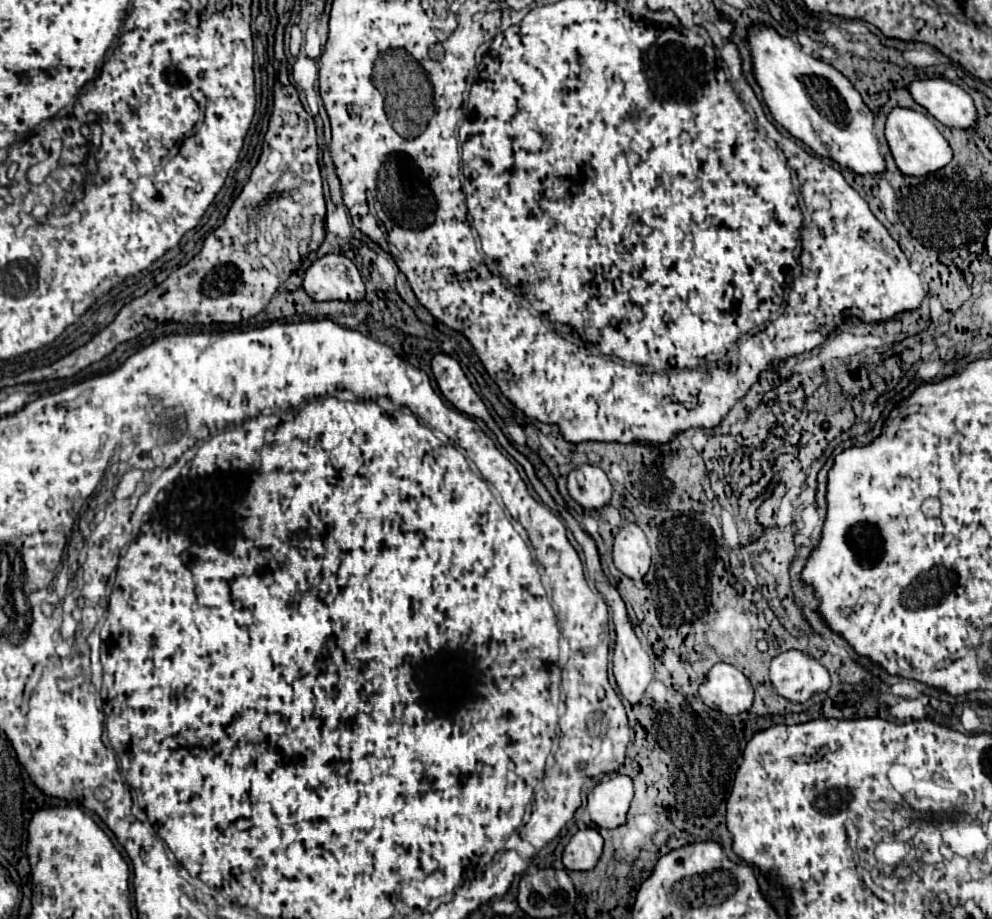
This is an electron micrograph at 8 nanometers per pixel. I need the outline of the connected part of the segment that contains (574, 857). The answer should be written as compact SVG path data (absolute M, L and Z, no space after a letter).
M594 828L578 830L564 848L562 864L566 870L592 870L602 854L602 836Z

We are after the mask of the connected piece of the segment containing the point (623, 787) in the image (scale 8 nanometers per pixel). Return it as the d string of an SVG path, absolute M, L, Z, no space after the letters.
M614 776L598 782L588 792L588 812L598 828L618 828L626 820L630 800L634 796L628 776Z

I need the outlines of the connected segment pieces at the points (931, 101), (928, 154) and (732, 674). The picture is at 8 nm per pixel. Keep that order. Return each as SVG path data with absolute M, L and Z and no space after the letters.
M944 78L914 80L908 84L908 92L944 126L968 130L976 122L976 108L972 98L960 86Z
M894 108L890 116L886 118L884 128L890 152L894 156L894 162L902 174L908 176L926 176L928 172L944 168L952 160L952 150L944 136L936 130L936 126L920 112L910 108Z
M726 662L714 664L700 684L700 698L706 706L724 714L740 714L752 706L750 680Z

